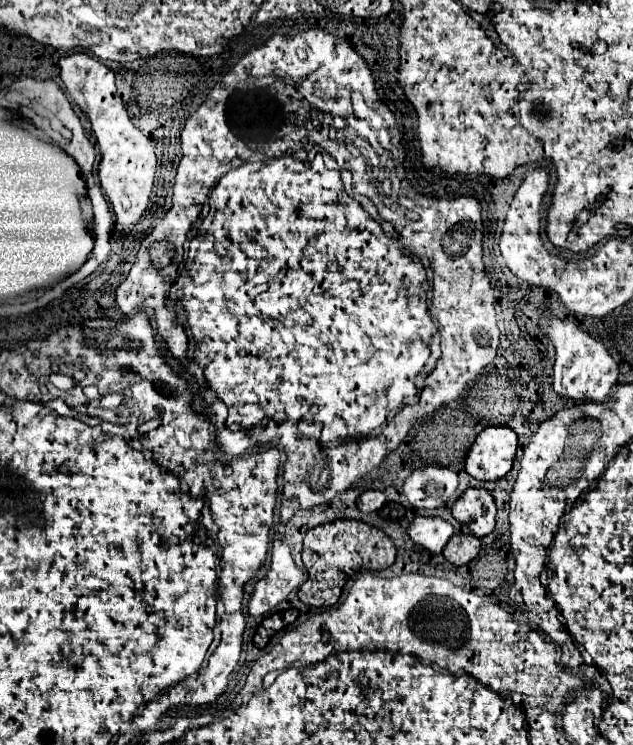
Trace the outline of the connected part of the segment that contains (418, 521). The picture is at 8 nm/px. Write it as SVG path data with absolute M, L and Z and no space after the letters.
M416 517L408 527L410 539L432 553L442 553L444 545L454 535L454 527L440 517Z

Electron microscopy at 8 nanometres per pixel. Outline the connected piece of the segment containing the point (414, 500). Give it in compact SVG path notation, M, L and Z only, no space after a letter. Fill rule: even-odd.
M424 467L416 469L404 481L406 499L418 509L438 509L454 497L458 477L448 467Z

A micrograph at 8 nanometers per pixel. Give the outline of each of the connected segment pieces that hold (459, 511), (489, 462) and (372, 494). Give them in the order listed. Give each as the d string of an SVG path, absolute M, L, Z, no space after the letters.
M466 489L464 495L454 503L452 515L476 537L492 533L496 525L496 505L486 489Z
M486 427L466 455L466 471L478 481L496 481L512 469L518 437L510 427Z
M366 491L366 493L362 493L358 497L358 509L362 513L374 513L374 511L378 511L384 505L384 501L386 501L384 493L380 493L380 491Z

